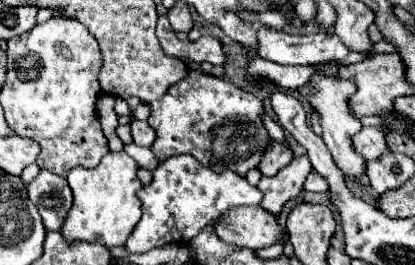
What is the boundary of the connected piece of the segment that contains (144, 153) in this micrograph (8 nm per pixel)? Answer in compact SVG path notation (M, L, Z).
M131 143L125 146L125 150L135 158L139 160L139 166L145 168L145 170L151 170L151 168L157 168L159 166L159 160L153 156L153 152L149 148L139 148L137 144Z

